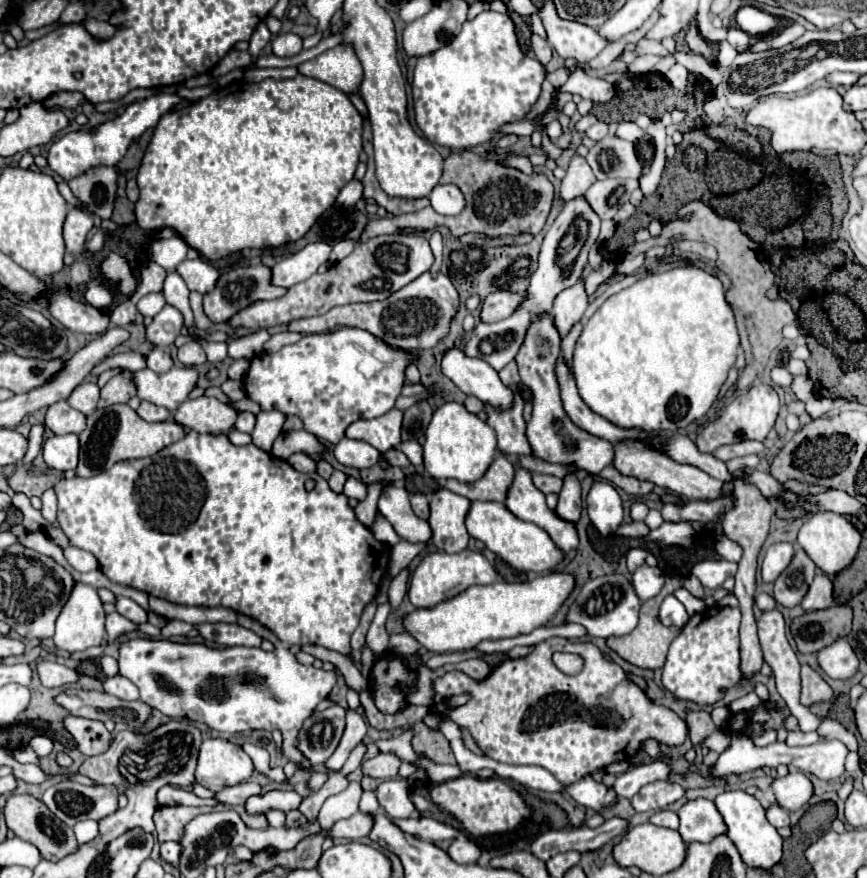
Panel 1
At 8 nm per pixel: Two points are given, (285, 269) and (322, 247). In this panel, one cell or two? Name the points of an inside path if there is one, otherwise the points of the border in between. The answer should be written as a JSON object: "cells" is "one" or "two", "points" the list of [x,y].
{"cells":"one","points":[[304,260]]}

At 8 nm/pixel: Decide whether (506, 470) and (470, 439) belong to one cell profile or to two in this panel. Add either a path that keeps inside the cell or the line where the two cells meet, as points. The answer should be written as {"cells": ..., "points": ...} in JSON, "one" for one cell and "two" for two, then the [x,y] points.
{"cells":"two","points":[[441,483],[450,478],[460,482],[475,482],[484,475],[484,472],[486,472],[498,452]]}

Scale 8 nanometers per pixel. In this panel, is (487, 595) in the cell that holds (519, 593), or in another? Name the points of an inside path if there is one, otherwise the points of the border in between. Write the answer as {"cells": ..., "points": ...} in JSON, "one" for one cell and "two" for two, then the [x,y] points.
{"cells":"one","points":[[500,600]]}

